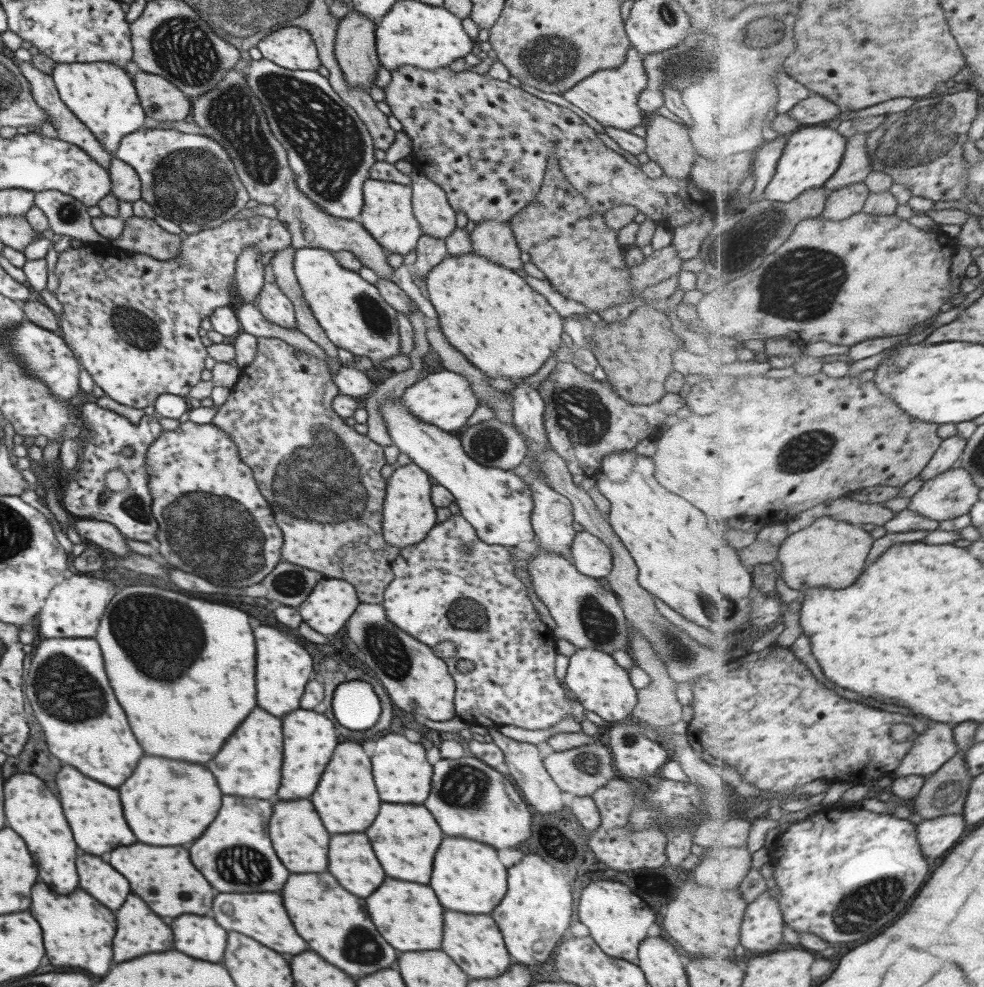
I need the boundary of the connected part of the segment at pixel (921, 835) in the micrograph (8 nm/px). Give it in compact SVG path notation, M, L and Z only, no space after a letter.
M964 814L924 819L918 824L918 839L925 856L937 858L947 854L967 830Z

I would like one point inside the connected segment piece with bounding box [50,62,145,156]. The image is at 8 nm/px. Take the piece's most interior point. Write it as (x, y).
(101, 95)

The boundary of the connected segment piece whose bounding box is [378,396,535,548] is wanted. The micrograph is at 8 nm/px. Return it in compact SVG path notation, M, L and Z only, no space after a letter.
M399 396L383 401L378 411L390 442L454 496L459 515L473 527L478 540L509 548L519 542L534 541L535 533L530 522L534 507L532 492L520 476L513 471L477 464L467 456L457 437L417 419L406 411Z

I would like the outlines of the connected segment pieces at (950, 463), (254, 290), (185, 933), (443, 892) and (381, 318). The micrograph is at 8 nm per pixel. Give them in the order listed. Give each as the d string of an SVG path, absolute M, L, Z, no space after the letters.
M957 434L946 438L928 465L923 469L922 477L924 481L927 482L929 479L935 478L938 474L957 465L961 455L965 452L967 443L968 439Z
M246 246L235 261L235 288L245 303L251 303L257 296L264 281L264 268L256 248Z
M177 916L171 924L173 948L207 962L221 962L225 950L225 930L215 924L215 920L205 916Z
M443 836L435 858L429 886L447 910L465 914L489 915L506 891L505 866L497 859L491 845L476 840Z
M320 248L294 249L292 267L303 300L325 336L355 356L366 356L378 366L384 358L399 353L396 312L381 298L376 287L356 272L341 268L331 251Z

